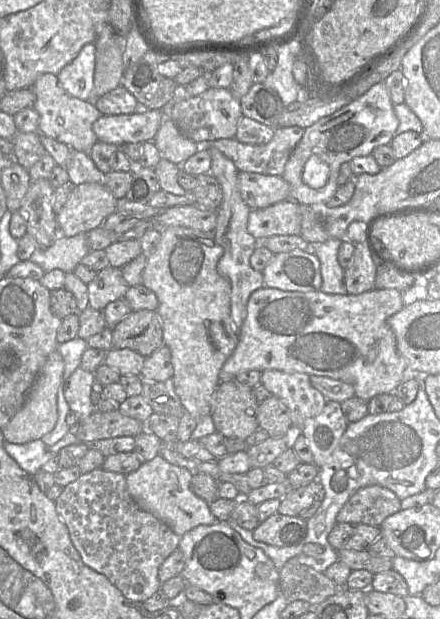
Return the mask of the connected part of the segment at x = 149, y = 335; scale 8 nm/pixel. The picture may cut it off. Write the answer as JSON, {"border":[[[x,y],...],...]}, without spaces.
{"border":[[[153,310],[130,312],[112,327],[112,338],[113,348],[128,348],[144,357],[164,345],[162,323]]]}

